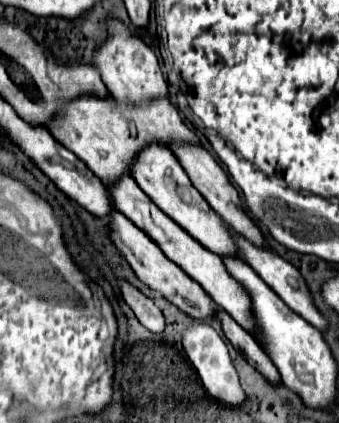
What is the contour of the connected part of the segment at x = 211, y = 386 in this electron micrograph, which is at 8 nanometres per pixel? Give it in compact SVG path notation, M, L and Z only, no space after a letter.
M188 324L182 332L182 350L186 352L186 356L190 358L190 362L198 370L198 376L200 376L204 388L216 400L224 400L224 402L230 402L230 404L240 404L244 400L244 392L242 392L240 382L238 382L236 368L230 360L226 342L216 332L216 328L212 328L210 324Z

